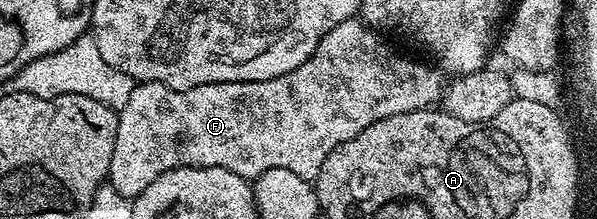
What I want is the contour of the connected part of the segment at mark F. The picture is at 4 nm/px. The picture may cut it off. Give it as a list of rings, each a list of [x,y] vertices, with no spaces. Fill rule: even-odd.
[[[354,16],[343,20],[343,24],[335,24],[323,40],[315,48],[315,52],[299,68],[291,68],[291,72],[283,72],[283,76],[275,76],[271,80],[259,80],[258,82],[220,82],[219,84],[203,84],[199,88],[190,90],[176,90],[167,88],[158,82],[138,82],[131,92],[131,100],[120,107],[117,116],[117,131],[115,132],[115,152],[111,156],[111,168],[109,169],[108,185],[114,186],[119,193],[127,199],[135,199],[151,184],[151,180],[159,180],[163,172],[171,172],[175,168],[227,168],[227,172],[235,172],[235,176],[243,176],[250,180],[255,180],[267,168],[288,168],[295,172],[295,176],[303,176],[310,180],[316,180],[319,176],[319,168],[323,168],[323,160],[331,156],[331,152],[339,144],[351,140],[351,136],[359,136],[363,128],[371,128],[375,120],[383,120],[387,116],[395,116],[399,112],[415,112],[432,107],[440,99],[443,93],[443,74],[436,65],[428,61],[416,62],[413,58],[408,58],[405,54],[396,54],[387,43],[384,37],[379,36],[378,31],[371,26],[366,26],[360,17]]]

